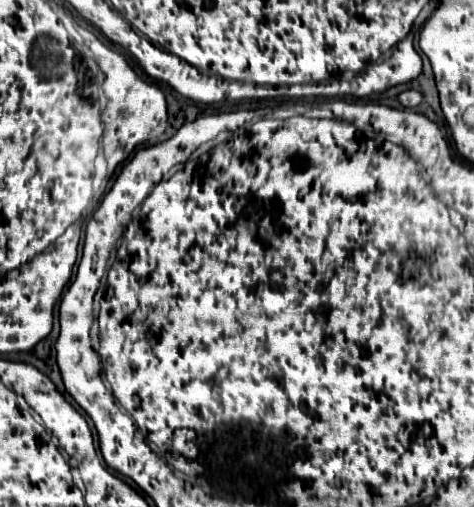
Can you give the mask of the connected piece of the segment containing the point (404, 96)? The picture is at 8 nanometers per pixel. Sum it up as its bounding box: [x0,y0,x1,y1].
[399,89,423,109]

